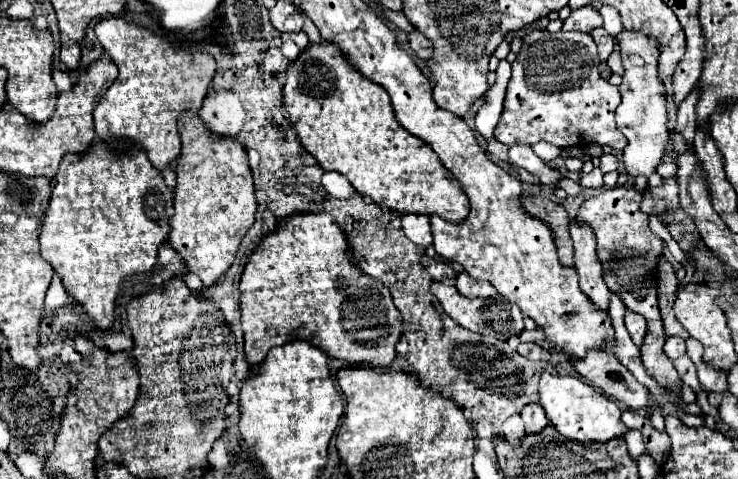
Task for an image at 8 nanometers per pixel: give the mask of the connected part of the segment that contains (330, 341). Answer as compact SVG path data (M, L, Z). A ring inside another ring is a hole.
M293 215L277 231L269 233L263 243L249 257L243 277L241 277L241 327L245 339L245 361L257 367L265 361L271 347L287 345L291 341L303 339L325 351L333 359L341 359L355 365L369 365L373 369L387 369L395 359L395 345L403 333L403 319L393 305L389 289L361 273L347 251L347 241L335 217L331 215Z

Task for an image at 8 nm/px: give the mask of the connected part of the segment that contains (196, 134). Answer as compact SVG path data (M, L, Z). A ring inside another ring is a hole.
M183 113L179 117L181 155L177 161L177 185L175 185L175 213L171 217L171 233L167 243L181 255L189 273L199 275L203 287L213 287L215 281L231 267L241 239L255 221L257 201L253 193L253 173L249 169L247 153L235 139L221 139L207 133L203 121L195 113Z

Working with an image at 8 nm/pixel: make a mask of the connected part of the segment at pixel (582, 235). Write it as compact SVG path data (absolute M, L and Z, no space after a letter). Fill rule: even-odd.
M571 219L569 233L575 249L575 269L579 273L581 291L595 303L597 309L609 309L609 289L601 277L601 263L597 261L597 243L593 239L593 229L583 221Z

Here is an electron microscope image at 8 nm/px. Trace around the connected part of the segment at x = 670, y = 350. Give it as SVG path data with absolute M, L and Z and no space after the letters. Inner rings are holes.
M667 337L667 341L665 341L665 353L667 353L671 359L683 357L683 355L685 355L685 339Z

